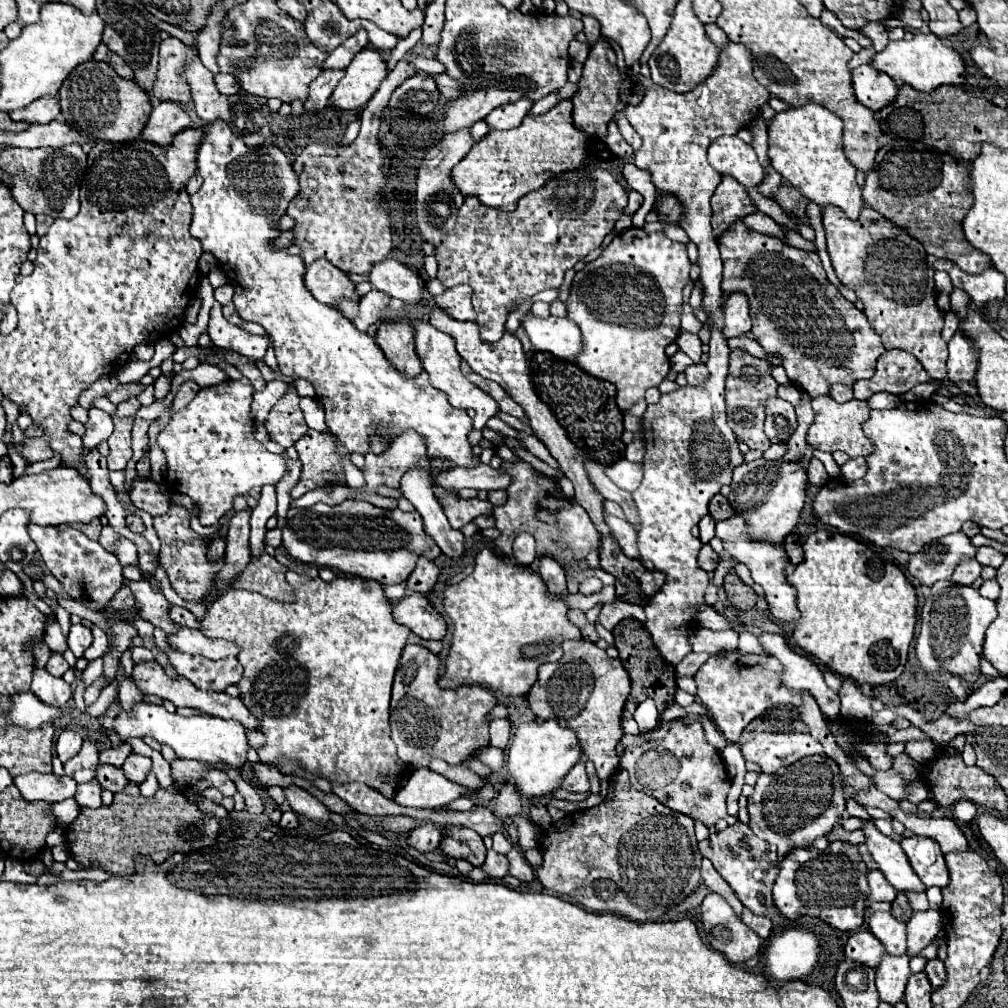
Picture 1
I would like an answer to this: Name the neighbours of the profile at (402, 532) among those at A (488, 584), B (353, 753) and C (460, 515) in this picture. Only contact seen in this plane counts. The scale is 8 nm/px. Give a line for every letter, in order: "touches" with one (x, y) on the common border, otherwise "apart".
A: apart
B: touches (362, 578)
C: apart

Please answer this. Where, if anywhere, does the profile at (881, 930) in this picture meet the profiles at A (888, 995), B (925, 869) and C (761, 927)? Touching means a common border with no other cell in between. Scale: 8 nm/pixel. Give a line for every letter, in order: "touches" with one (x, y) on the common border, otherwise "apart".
A: touches (895, 954)
B: apart
C: apart

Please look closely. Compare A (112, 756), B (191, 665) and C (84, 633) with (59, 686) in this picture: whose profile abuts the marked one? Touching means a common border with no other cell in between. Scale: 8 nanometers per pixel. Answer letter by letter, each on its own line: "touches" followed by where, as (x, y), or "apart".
A: apart
B: apart
C: apart

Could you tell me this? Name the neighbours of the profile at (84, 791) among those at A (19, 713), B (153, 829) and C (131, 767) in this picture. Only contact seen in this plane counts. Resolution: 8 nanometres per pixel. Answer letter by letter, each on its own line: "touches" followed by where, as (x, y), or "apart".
A: apart
B: touches (91, 808)
C: apart

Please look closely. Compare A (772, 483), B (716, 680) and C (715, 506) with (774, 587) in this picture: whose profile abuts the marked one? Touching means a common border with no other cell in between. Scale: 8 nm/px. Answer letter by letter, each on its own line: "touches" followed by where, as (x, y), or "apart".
A: touches (751, 536)
B: apart
C: touches (726, 518)

